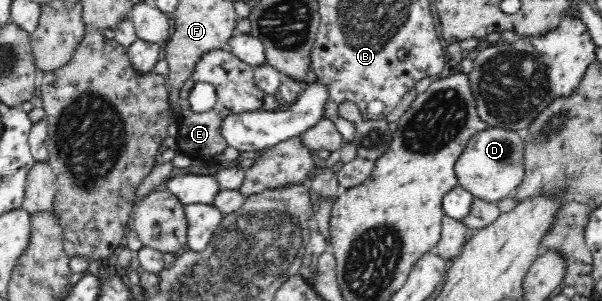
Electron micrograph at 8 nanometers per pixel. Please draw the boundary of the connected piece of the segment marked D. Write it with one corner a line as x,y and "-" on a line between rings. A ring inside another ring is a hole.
488,128
471,136
467,147
454,165
457,183
485,201
498,201
513,193
523,181
523,139
517,132
502,128

